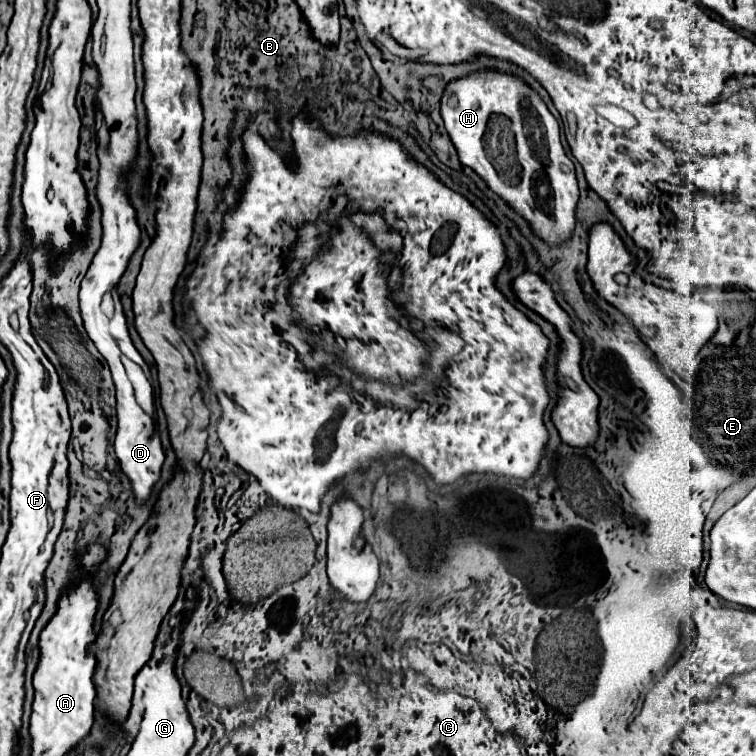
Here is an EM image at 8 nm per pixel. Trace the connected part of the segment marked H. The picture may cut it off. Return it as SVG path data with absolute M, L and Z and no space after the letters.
M477 69L465 77L453 79L447 83L441 97L441 117L453 145L457 147L461 163L477 171L499 197L503 197L531 223L537 235L547 239L551 245L561 243L571 235L575 225L575 205L579 199L575 167L561 145L557 119L525 79L497 69Z

